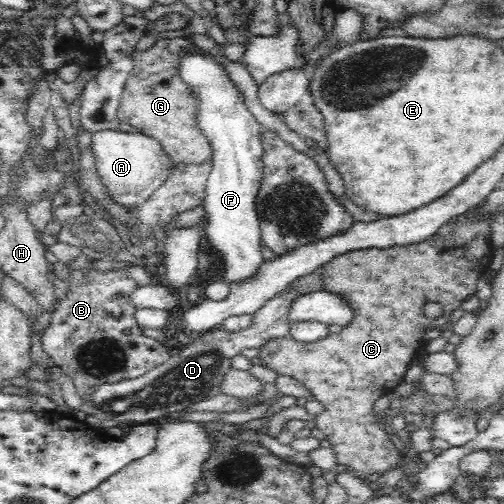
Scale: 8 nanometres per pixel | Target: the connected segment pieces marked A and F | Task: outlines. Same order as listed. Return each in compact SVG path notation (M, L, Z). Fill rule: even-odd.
M114 129L91 133L91 151L95 167L108 197L120 206L128 208L148 200L156 188L160 188L168 176L169 154L155 138L141 132L122 132Z
M190 42L190 45L192 47L189 48L189 50L182 50L180 52L180 58L176 60L176 74L178 77L180 77L180 80L184 81L185 88L188 88L188 92L190 92L190 95L192 95L193 98L193 114L192 114L192 122L194 124L194 127L196 127L196 132L202 133L206 139L208 139L208 144L210 147L212 147L212 156L211 160L213 161L213 165L210 171L210 174L207 178L207 185L205 188L206 196L205 196L205 203L203 204L207 224L205 227L205 245L210 250L210 252L218 253L220 255L222 265L222 281L225 281L226 283L232 283L232 282L239 282L240 280L252 277L256 272L257 269L262 265L262 262L264 260L261 252L261 230L260 230L260 219L259 214L256 208L256 197L259 193L262 179L264 178L263 175L263 150L262 145L260 142L260 132L262 130L262 126L252 113L250 113L250 110L246 107L246 104L244 103L244 97L242 96L242 93L240 93L240 90L238 89L238 86L232 82L230 79L230 76L228 76L228 72L224 70L224 66L216 60L216 58L213 58L210 56L210 54L207 54L203 51L203 48L196 47L192 42Z

